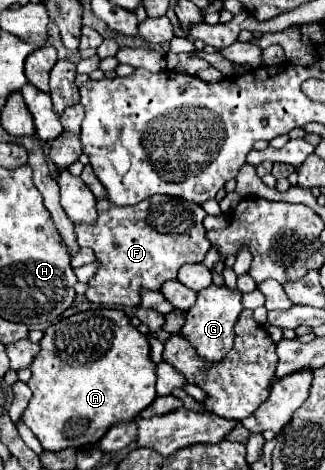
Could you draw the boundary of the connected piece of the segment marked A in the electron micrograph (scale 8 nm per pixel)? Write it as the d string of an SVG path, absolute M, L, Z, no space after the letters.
M98 308L78 312L70 318L50 324L44 330L40 346L40 354L30 364L32 378L28 380L28 388L32 390L32 398L22 422L32 430L42 448L48 452L96 444L112 424L136 418L138 412L142 412L156 398L156 366L148 356L148 338L130 324L130 318L122 310Z

